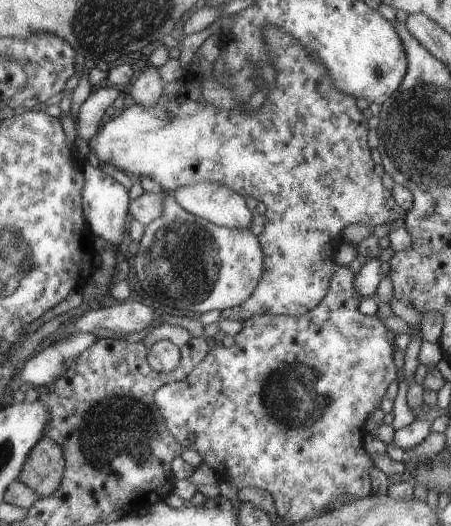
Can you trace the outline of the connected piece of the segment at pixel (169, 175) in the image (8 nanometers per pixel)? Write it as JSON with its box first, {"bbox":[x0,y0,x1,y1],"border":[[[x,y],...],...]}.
{"bbox":[87,26,405,322],"border":[[[275,26],[262,27],[262,38],[268,47],[270,64],[276,71],[276,78],[272,86],[267,88],[266,98],[260,107],[257,108],[257,111],[246,114],[243,108],[239,106],[235,110],[227,111],[226,109],[215,108],[211,104],[206,104],[200,97],[201,83],[190,73],[187,78],[182,76],[171,82],[164,83],[162,94],[158,102],[153,104],[152,107],[128,102],[115,119],[111,117],[111,121],[101,124],[101,131],[92,135],[92,138],[87,143],[89,148],[95,151],[97,157],[103,163],[110,163],[116,169],[133,173],[133,175],[137,175],[139,178],[149,177],[151,181],[154,181],[156,188],[162,188],[169,193],[173,193],[178,187],[188,186],[189,184],[215,182],[230,187],[243,197],[249,195],[256,199],[256,201],[263,203],[265,207],[264,229],[258,236],[258,242],[263,252],[262,274],[259,278],[259,283],[255,286],[254,292],[243,303],[220,311],[221,319],[239,322],[253,316],[265,314],[270,316],[299,317],[313,309],[327,293],[329,280],[337,266],[333,261],[333,256],[338,246],[337,241],[340,239],[341,229],[345,225],[354,223],[368,225],[372,229],[375,225],[381,225],[382,223],[393,224],[405,215],[405,211],[392,198],[391,190],[386,190],[381,184],[380,176],[373,172],[374,163],[369,155],[369,146],[367,146],[367,131],[370,128],[367,126],[367,119],[363,117],[361,110],[355,106],[355,98],[343,92],[339,93],[338,89],[333,85],[330,75],[326,73],[326,69],[320,63],[314,62],[304,50],[304,47],[300,46],[281,28],[276,28]]]}

